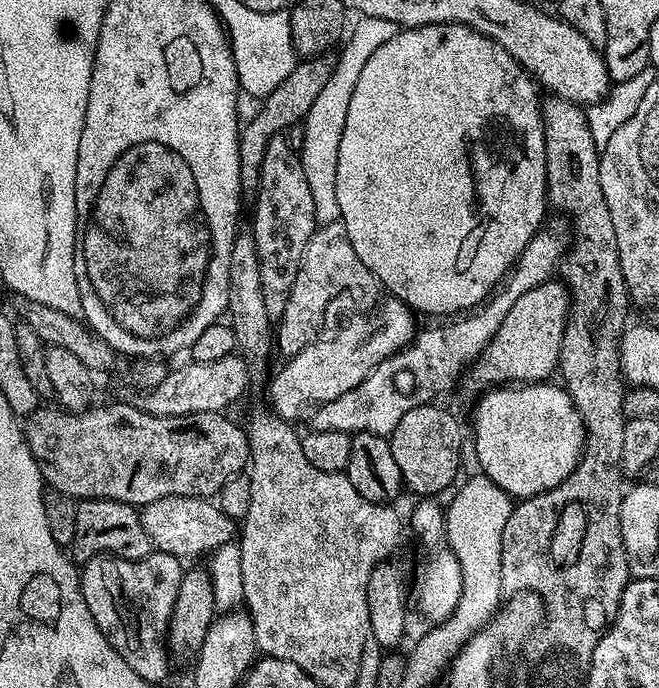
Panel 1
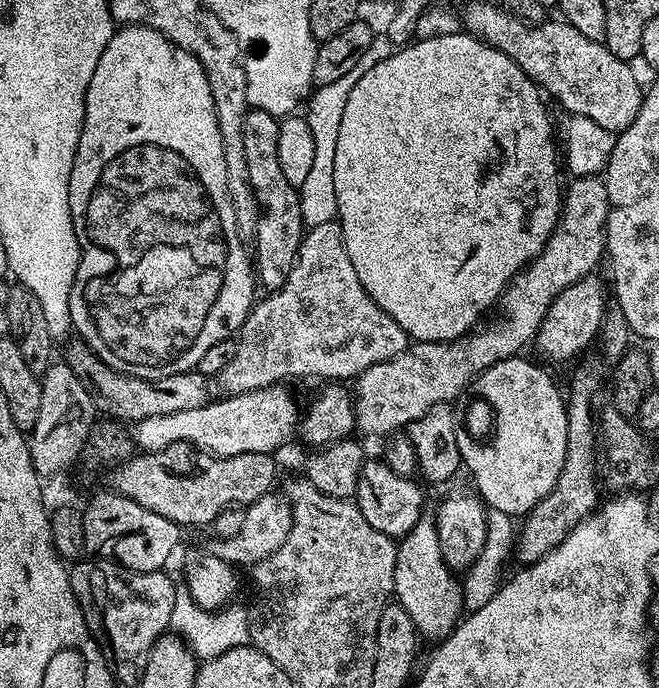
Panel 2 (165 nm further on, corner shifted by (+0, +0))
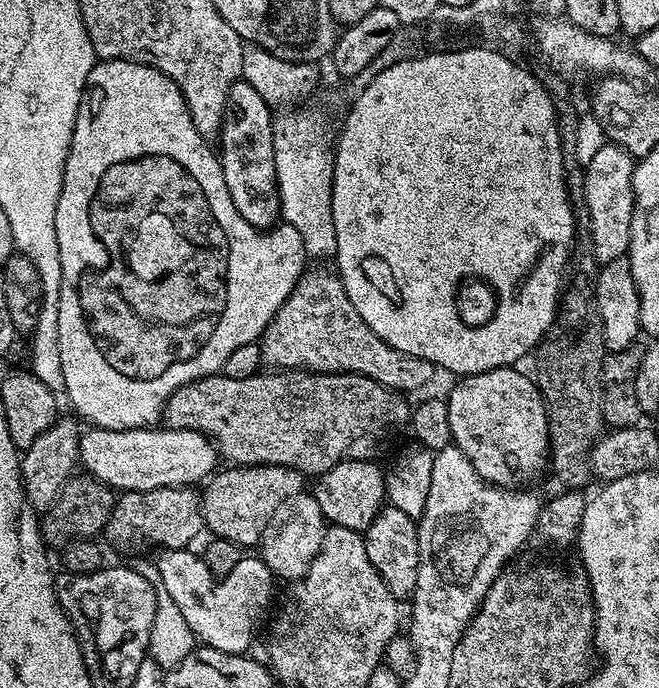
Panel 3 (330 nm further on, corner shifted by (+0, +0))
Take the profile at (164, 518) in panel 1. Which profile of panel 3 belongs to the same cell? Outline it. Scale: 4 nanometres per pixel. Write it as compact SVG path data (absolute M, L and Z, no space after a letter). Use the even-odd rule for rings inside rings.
M299 492L280 507L274 523L264 531L264 539L258 545L259 555L273 577L285 576L288 582L295 582L308 573L309 566L324 545L325 531L326 521L315 495Z

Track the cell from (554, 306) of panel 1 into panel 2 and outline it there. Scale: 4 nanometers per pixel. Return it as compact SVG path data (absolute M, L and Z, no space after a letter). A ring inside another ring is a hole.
M596 274L583 276L552 299L550 310L546 310L546 318L542 318L542 326L534 341L534 349L541 356L541 361L553 360L560 364L563 360L572 360L591 340L593 343L599 337L606 303L604 284L598 277Z

